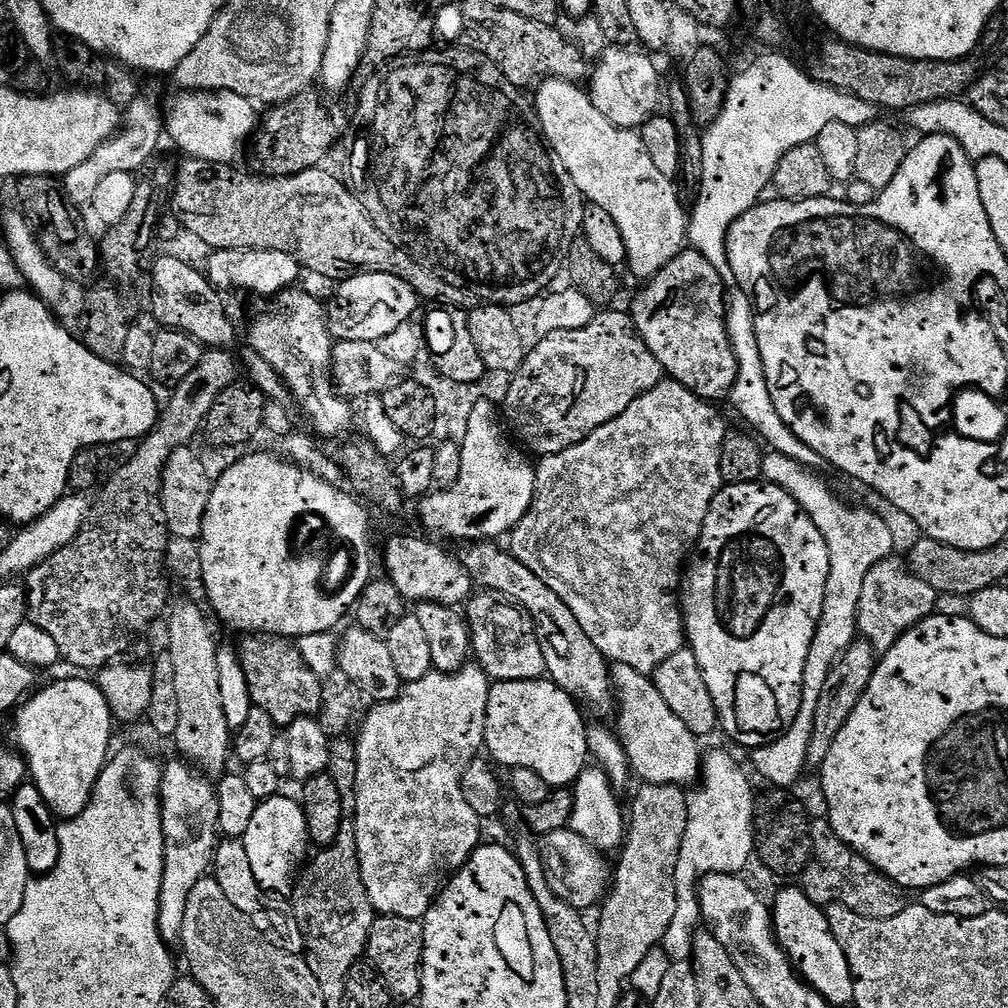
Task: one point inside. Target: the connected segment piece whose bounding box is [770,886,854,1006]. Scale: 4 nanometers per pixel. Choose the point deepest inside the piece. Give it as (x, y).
(802, 927)

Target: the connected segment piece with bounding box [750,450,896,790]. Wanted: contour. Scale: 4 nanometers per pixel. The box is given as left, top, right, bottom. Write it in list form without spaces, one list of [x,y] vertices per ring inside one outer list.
[[[765,451],[763,479],[770,484],[777,484],[786,494],[790,494],[806,510],[806,514],[822,530],[826,546],[830,550],[830,578],[826,582],[826,598],[822,606],[822,618],[806,658],[806,670],[802,674],[802,706],[794,726],[782,734],[772,744],[751,749],[752,764],[764,780],[769,780],[771,787],[792,788],[800,780],[800,775],[808,768],[810,734],[814,730],[814,714],[818,711],[818,698],[822,695],[822,686],[830,678],[830,670],[836,659],[857,639],[856,619],[858,618],[858,598],[862,598],[862,586],[866,574],[878,566],[887,556],[893,555],[896,540],[892,537],[892,528],[876,512],[868,508],[851,508],[843,504],[828,489],[826,481],[811,468],[805,468],[794,458],[786,458],[781,452]]]

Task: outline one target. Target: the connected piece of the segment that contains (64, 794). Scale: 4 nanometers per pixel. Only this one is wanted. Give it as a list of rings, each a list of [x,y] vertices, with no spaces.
[[[60,680],[42,688],[29,695],[15,713],[15,747],[27,763],[31,783],[46,798],[46,806],[61,821],[72,820],[92,801],[92,791],[110,759],[112,707],[93,681]]]

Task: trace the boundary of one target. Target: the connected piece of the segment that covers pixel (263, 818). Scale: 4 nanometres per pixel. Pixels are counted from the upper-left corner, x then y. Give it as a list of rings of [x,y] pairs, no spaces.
[[[287,794],[259,801],[250,827],[242,839],[246,846],[246,855],[250,857],[250,870],[254,870],[254,878],[258,878],[258,886],[262,886],[273,897],[291,897],[310,856],[308,827],[301,801],[291,800]]]

